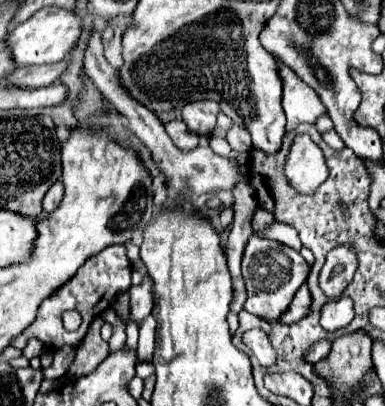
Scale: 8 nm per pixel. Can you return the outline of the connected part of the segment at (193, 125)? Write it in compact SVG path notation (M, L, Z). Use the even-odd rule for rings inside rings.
M190 102L182 108L182 118L188 124L190 132L196 132L198 136L206 138L214 126L216 126L216 116L220 112L220 106L216 102Z

